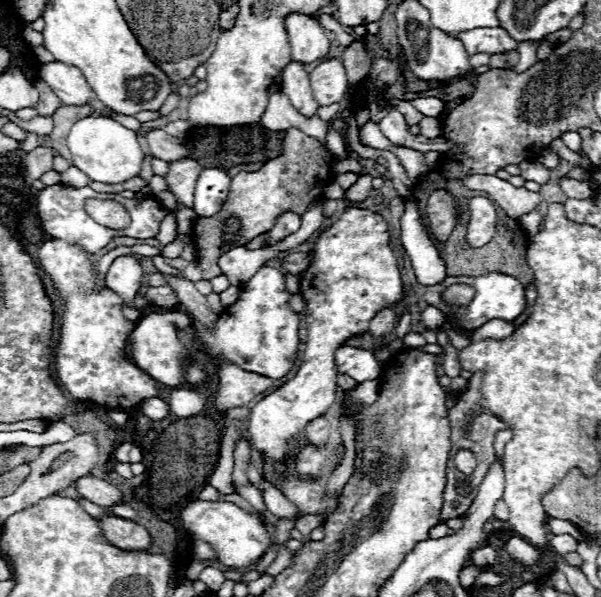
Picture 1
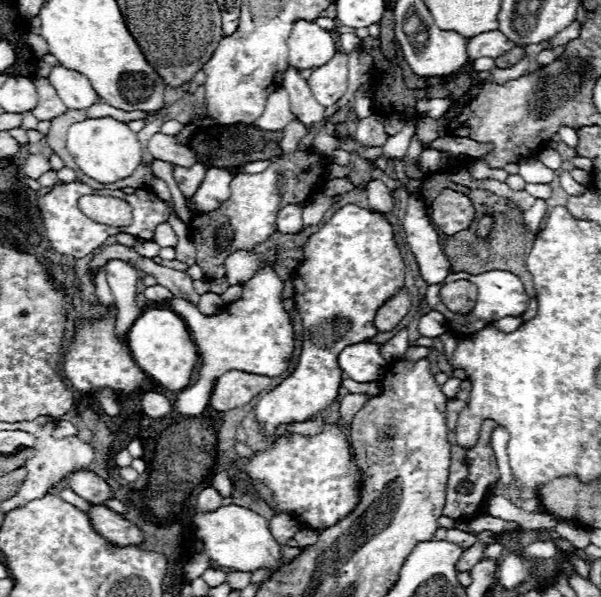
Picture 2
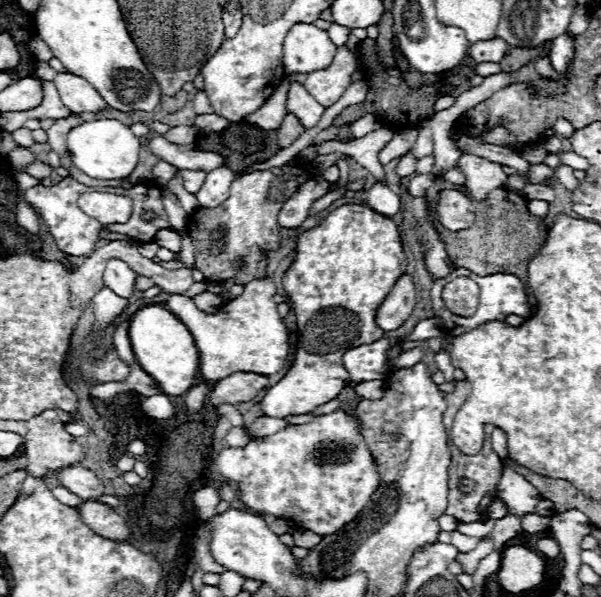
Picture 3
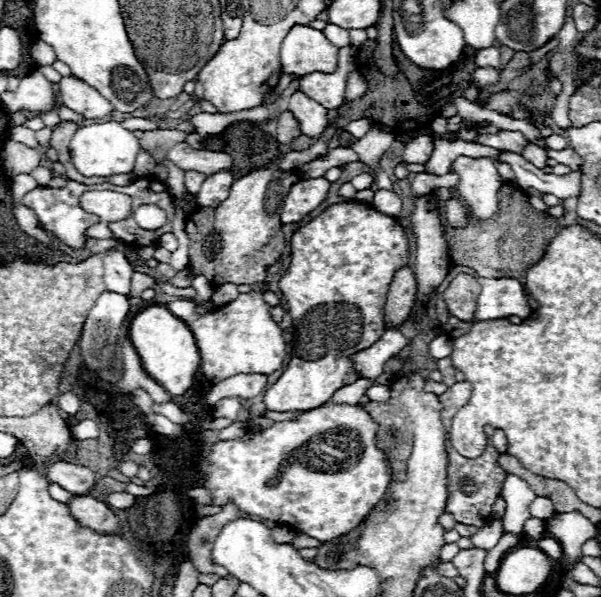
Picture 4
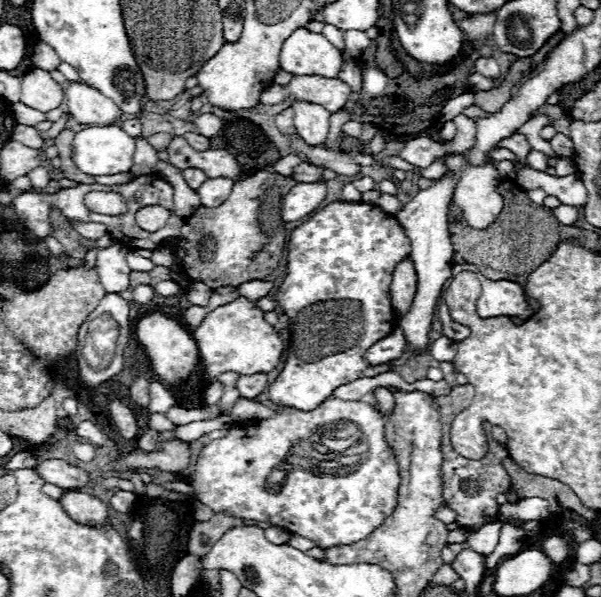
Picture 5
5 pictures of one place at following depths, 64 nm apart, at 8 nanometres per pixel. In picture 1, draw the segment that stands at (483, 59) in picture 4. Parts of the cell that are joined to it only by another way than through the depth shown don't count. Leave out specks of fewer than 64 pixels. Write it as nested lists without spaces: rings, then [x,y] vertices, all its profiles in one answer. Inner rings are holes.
[[[476,28],[470,32],[458,32],[458,34],[454,32],[452,36],[456,36],[464,44],[468,54],[508,52],[514,50],[518,44],[504,28]]]

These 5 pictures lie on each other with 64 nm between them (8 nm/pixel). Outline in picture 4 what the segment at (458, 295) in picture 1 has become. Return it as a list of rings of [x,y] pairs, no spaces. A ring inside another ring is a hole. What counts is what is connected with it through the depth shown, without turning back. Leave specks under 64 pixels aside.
[[[458,274],[444,290],[444,300],[452,316],[460,320],[472,320],[476,312],[476,286],[478,280],[468,274]]]

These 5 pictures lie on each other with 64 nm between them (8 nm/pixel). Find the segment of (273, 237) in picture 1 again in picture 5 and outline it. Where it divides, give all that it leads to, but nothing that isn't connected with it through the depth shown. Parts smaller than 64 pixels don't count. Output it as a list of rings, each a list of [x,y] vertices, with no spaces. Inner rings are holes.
[[[298,182],[282,200],[282,220],[294,222],[314,212],[326,196],[324,182]]]

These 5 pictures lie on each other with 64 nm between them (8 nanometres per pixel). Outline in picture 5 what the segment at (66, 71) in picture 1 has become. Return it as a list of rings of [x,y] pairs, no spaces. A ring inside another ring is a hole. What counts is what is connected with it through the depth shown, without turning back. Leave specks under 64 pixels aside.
[[[68,82],[64,86],[64,108],[80,124],[112,124],[122,114],[110,98],[82,82]]]

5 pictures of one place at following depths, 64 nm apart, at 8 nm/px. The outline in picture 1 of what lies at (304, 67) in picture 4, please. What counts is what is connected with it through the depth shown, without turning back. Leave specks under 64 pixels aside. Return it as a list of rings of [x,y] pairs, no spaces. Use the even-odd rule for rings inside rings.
[[[288,14],[284,26],[290,40],[292,60],[302,60],[304,64],[318,58],[326,58],[330,40],[324,34],[324,28],[306,14]]]

